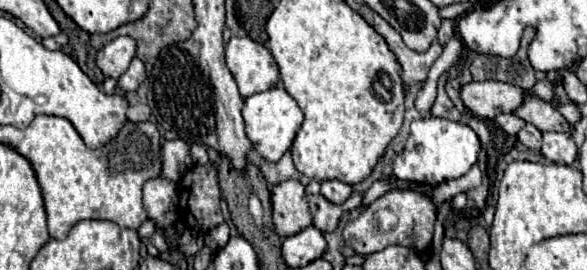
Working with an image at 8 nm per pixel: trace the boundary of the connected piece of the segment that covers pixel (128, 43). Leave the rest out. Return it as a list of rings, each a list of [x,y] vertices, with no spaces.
[[[119,36],[97,52],[97,66],[105,76],[117,80],[129,68],[133,56],[135,56],[135,40],[129,36]]]

